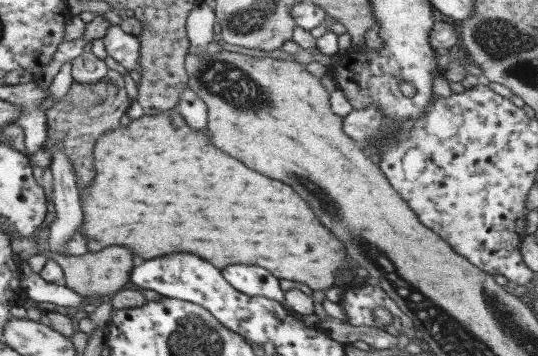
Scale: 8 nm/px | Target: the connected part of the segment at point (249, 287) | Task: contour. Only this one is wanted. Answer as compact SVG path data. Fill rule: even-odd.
M233 264L223 270L223 276L235 290L247 296L264 296L281 303L285 300L285 293L279 287L279 280L261 266Z

